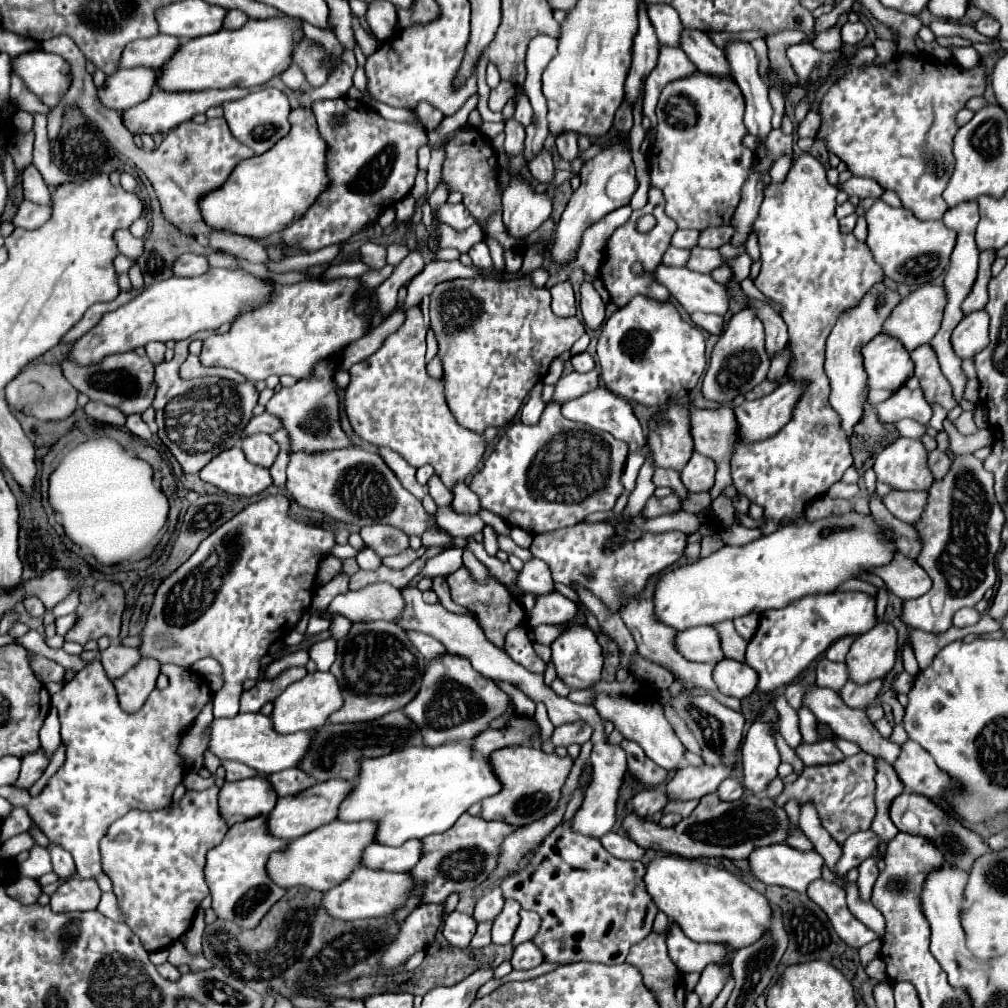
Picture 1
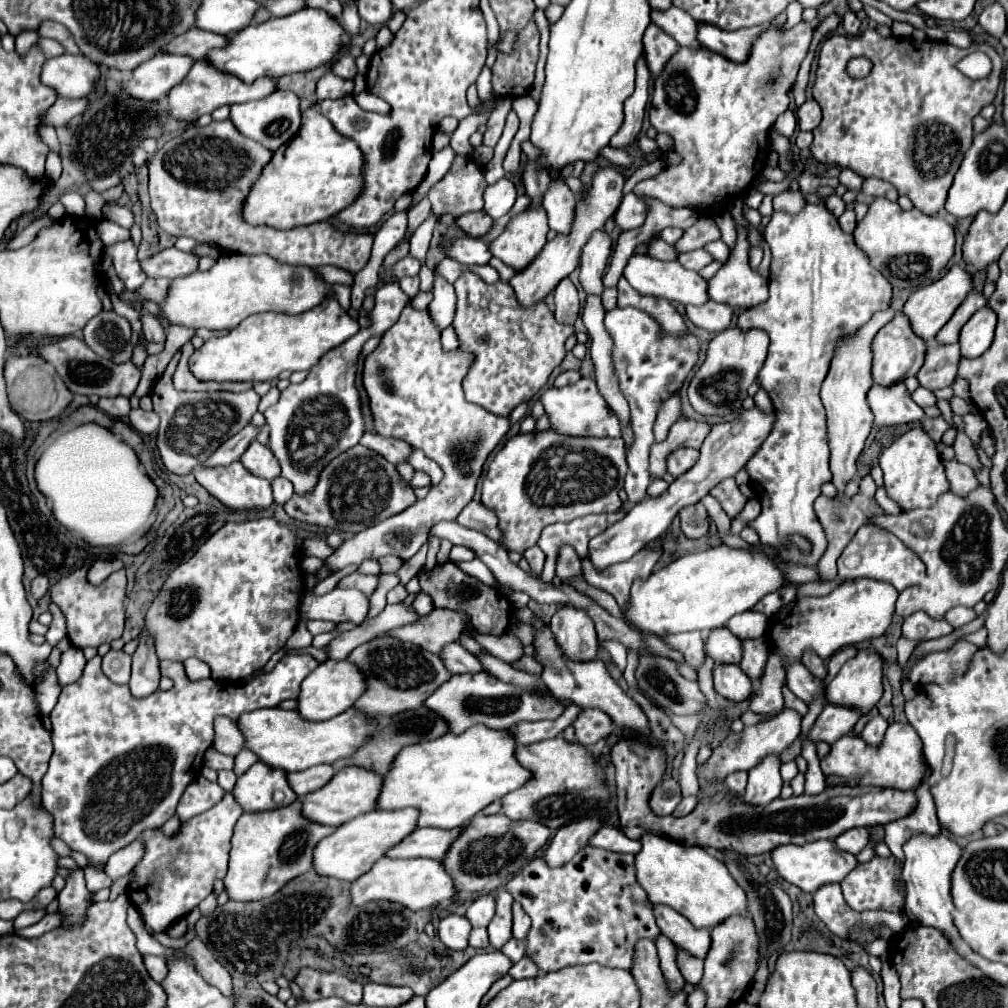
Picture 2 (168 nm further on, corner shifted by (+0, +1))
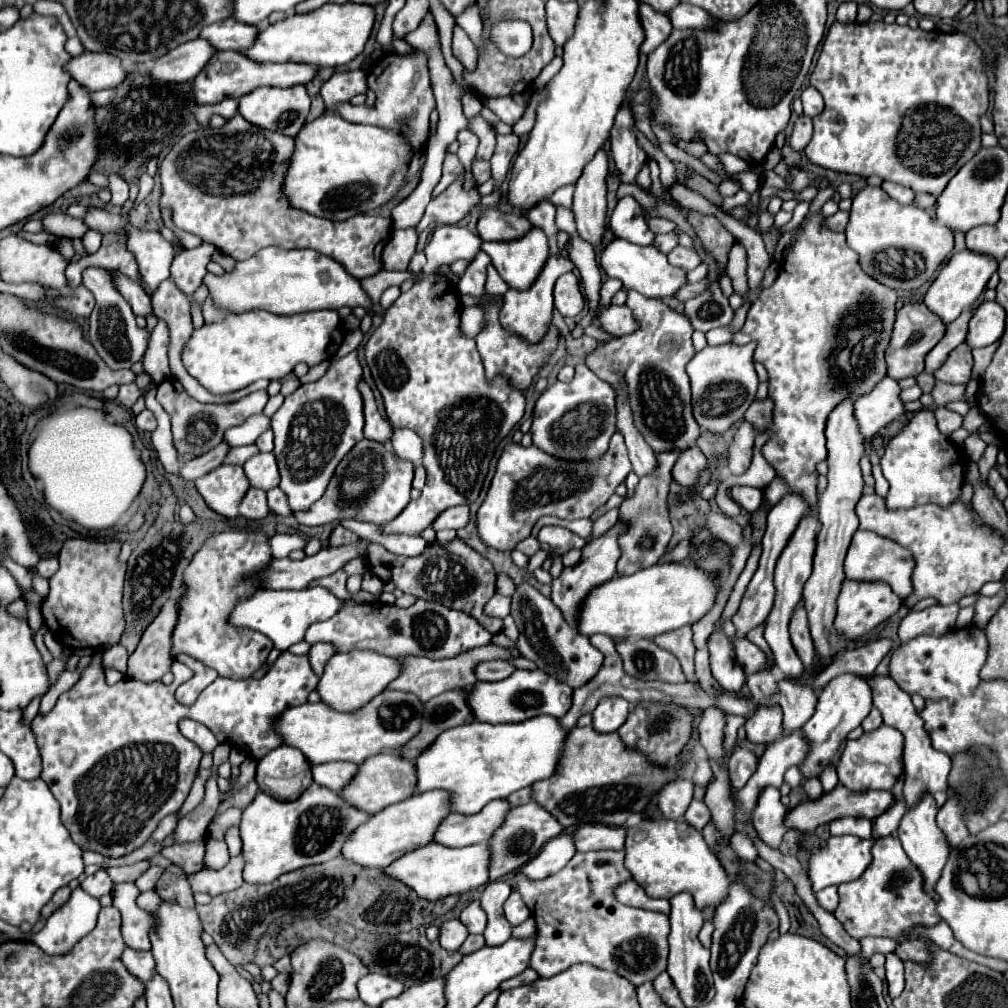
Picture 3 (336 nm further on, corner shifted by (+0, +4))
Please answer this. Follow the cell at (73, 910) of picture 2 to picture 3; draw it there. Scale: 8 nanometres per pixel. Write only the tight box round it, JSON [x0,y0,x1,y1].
[32,888,100,956]

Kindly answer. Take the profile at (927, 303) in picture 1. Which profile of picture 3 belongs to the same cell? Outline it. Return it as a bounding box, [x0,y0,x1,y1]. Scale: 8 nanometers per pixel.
[924,248,998,324]

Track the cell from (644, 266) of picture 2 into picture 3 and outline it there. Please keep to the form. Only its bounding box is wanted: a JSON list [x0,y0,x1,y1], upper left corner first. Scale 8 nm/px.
[600,240,686,298]

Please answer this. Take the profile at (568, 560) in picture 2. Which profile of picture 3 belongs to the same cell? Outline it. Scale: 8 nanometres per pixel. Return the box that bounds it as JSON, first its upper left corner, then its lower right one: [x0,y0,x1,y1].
[538,526,586,554]

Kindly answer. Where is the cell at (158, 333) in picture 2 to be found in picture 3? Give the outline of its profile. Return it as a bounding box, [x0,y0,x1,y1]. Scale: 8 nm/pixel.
[112,272,152,316]

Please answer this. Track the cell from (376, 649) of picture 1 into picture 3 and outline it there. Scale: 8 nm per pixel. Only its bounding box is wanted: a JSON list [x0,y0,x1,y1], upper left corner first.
[388,644,522,702]

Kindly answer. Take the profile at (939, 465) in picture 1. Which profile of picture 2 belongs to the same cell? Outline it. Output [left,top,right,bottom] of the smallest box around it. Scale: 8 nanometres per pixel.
[942,461,980,495]

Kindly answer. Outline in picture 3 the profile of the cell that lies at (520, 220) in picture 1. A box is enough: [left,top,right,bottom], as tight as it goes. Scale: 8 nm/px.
[482,228,550,290]

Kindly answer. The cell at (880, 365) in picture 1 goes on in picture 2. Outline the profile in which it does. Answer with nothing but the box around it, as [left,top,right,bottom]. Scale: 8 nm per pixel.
[872,313,926,387]

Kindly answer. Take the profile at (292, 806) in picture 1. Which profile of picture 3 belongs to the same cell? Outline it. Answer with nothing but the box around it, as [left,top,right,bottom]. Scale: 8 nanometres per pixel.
[340,750,418,814]

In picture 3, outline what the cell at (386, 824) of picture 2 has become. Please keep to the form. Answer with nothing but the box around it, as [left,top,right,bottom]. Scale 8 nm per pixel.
[342,790,450,866]

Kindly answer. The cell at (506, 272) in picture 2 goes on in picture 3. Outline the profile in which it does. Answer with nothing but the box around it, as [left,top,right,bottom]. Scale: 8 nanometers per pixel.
[486,264,508,296]

